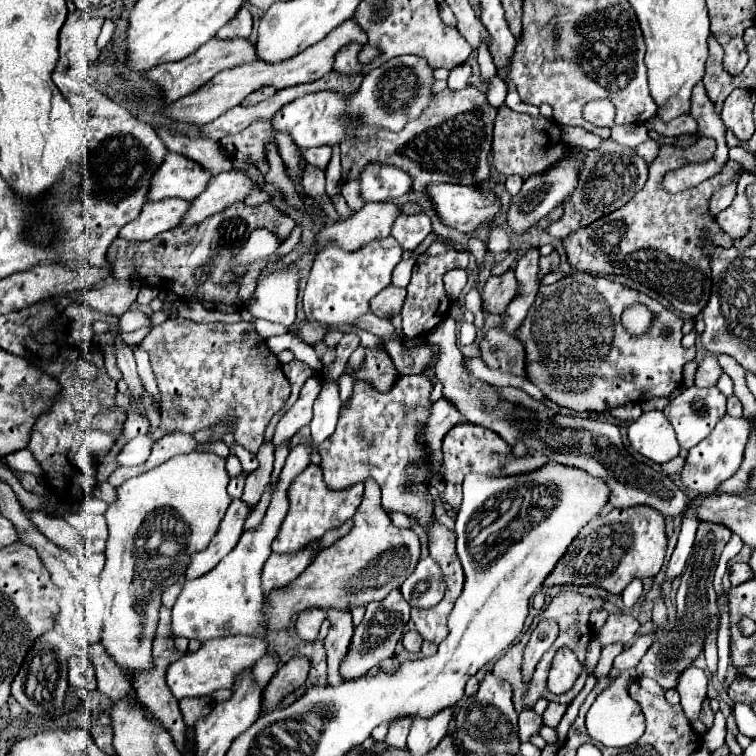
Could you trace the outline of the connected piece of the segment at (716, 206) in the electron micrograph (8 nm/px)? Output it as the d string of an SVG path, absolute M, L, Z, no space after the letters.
M740 168L738 176L732 179L728 184L722 186L713 194L709 202L709 208L710 212L714 216L725 210L732 203L732 200L735 198L736 195L738 180L741 174L744 174L744 172L746 172L746 168Z

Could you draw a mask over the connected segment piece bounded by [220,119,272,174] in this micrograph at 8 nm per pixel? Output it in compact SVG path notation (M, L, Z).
M266 119L253 122L246 130L236 136L226 136L220 140L220 146L236 160L246 164L254 164L260 174L268 174L268 160L266 159L266 145L270 140L272 124Z

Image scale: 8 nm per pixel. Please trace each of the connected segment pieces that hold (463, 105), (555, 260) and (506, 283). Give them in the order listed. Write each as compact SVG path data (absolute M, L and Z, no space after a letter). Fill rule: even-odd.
M466 86L462 90L444 88L432 96L422 114L410 120L400 132L378 128L370 140L360 140L349 132L350 126L358 127L360 124L350 122L346 125L346 138L340 144L342 182L360 180L366 164L392 164L412 176L416 192L424 192L424 188L434 180L480 186L492 178L488 156L492 148L494 118L496 110L486 102L484 92L474 86Z
M554 250L550 256L542 256L542 258L540 258L540 272L538 272L538 278L542 278L542 276L546 276L548 272L556 270L558 264L560 264L560 256L558 256L556 250Z
M508 270L502 276L490 276L482 288L482 308L490 314L502 316L508 304L516 298L518 286L514 286L514 272Z

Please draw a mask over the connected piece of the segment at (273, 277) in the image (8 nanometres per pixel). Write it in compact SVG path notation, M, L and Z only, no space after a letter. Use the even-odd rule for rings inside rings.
M284 268L282 272L260 274L254 290L254 300L246 306L256 318L284 324L286 328L296 322L296 294L298 294L298 270Z

